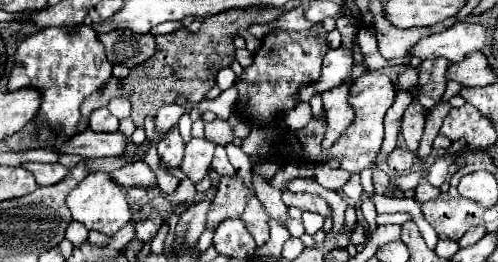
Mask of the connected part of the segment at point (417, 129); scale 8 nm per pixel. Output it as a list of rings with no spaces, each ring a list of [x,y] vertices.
[[[412,101],[408,105],[408,109],[404,111],[404,119],[402,119],[402,135],[406,141],[406,147],[416,151],[420,137],[424,131],[424,115],[422,115],[422,107],[418,101]]]

